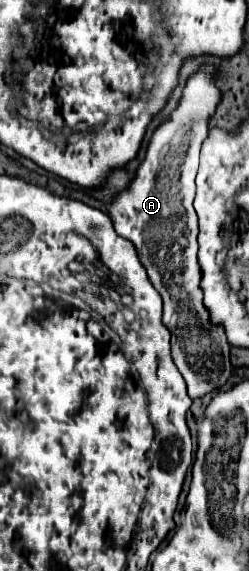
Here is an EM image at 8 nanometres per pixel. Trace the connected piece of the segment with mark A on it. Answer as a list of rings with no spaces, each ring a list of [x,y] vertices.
[[[203,64],[191,74],[177,108],[153,130],[145,160],[139,164],[133,180],[125,190],[117,192],[107,206],[115,232],[133,242],[151,284],[163,298],[163,324],[171,332],[173,360],[187,382],[191,400],[197,400],[215,388],[223,388],[231,376],[225,332],[221,326],[209,322],[209,314],[201,302],[201,272],[197,266],[199,230],[197,214],[193,210],[199,148],[209,136],[209,120],[223,98],[223,92],[217,86],[221,78],[223,72],[215,64]]]

